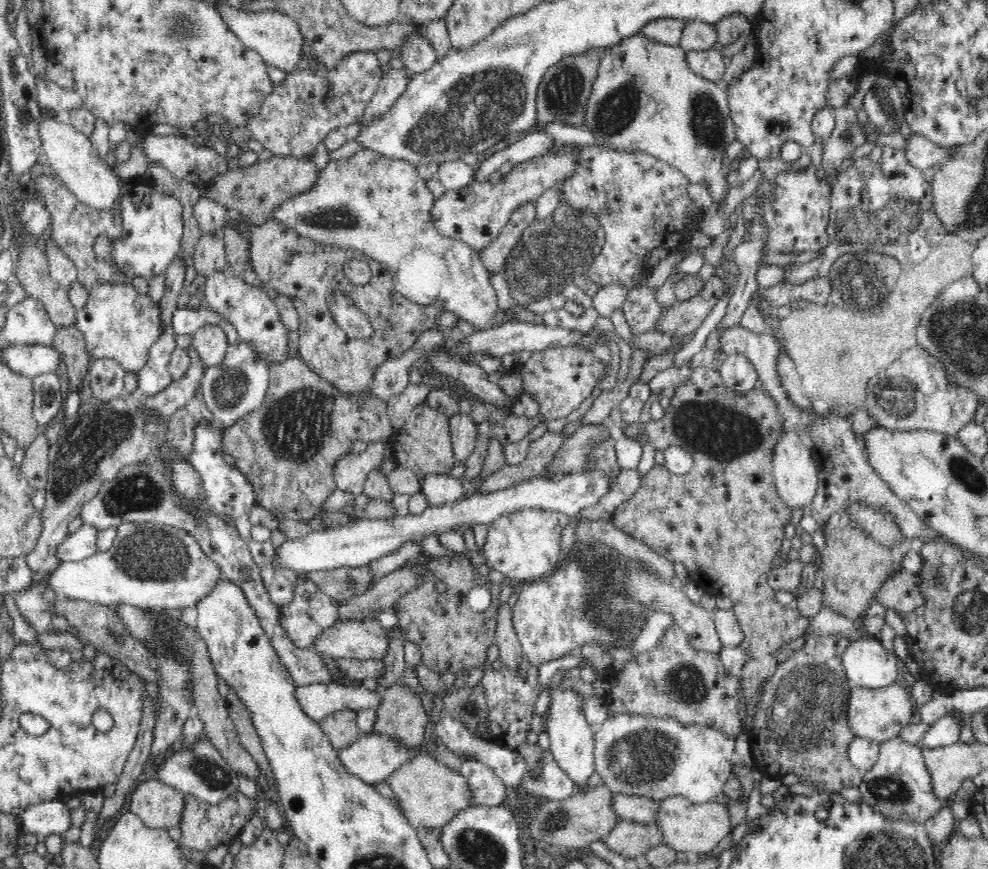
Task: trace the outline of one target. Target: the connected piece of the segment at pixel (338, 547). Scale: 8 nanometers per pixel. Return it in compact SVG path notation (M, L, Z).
M603 472L566 473L557 479L534 477L519 482L513 487L468 495L463 499L439 507L429 506L418 516L408 513L402 517L395 516L385 520L360 520L356 524L344 525L341 528L310 532L298 540L282 540L280 546L274 547L269 566L293 570L299 574L342 567L365 566L370 561L395 551L406 541L414 542L434 534L440 536L444 532L462 532L470 526L488 526L503 514L520 509L558 511L571 518L577 515L580 510L598 502L607 490L607 480L605 480Z

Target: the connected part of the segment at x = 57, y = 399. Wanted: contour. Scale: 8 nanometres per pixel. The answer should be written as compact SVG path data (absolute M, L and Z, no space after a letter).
M46 371L31 378L33 416L41 429L52 425L61 410L63 399L56 372Z

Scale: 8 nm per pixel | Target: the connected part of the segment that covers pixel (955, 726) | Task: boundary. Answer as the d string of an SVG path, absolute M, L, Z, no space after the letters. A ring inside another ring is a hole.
M953 715L943 716L930 725L919 745L921 747L938 748L960 743L962 724L970 722L971 717L956 718Z

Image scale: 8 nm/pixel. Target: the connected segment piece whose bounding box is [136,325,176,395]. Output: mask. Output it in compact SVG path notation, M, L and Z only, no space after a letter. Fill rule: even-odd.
M167 326L151 346L146 364L137 372L138 387L144 395L156 395L164 391L174 380L169 369L172 350L176 347L176 334Z

